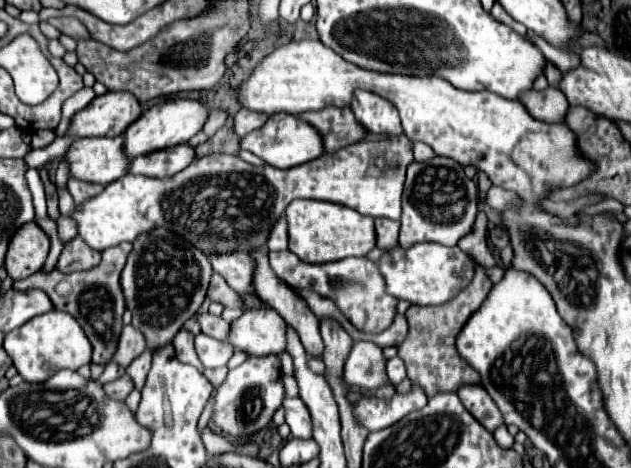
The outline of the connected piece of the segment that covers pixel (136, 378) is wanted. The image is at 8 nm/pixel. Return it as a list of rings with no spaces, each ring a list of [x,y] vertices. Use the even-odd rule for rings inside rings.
[[[145,350],[141,356],[137,356],[129,366],[127,366],[127,374],[131,376],[131,380],[133,380],[133,384],[135,384],[135,388],[137,390],[141,390],[143,388],[143,384],[145,384],[145,378],[147,378],[147,374],[149,374],[149,370],[151,370],[151,352],[149,350]]]

